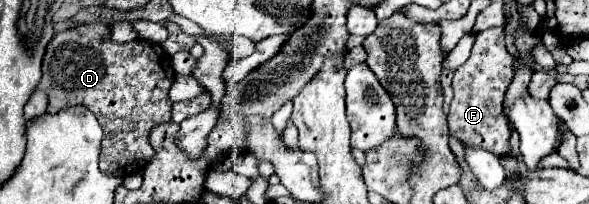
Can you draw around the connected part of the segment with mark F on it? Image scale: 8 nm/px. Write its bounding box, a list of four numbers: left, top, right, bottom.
[448,28,514,156]

